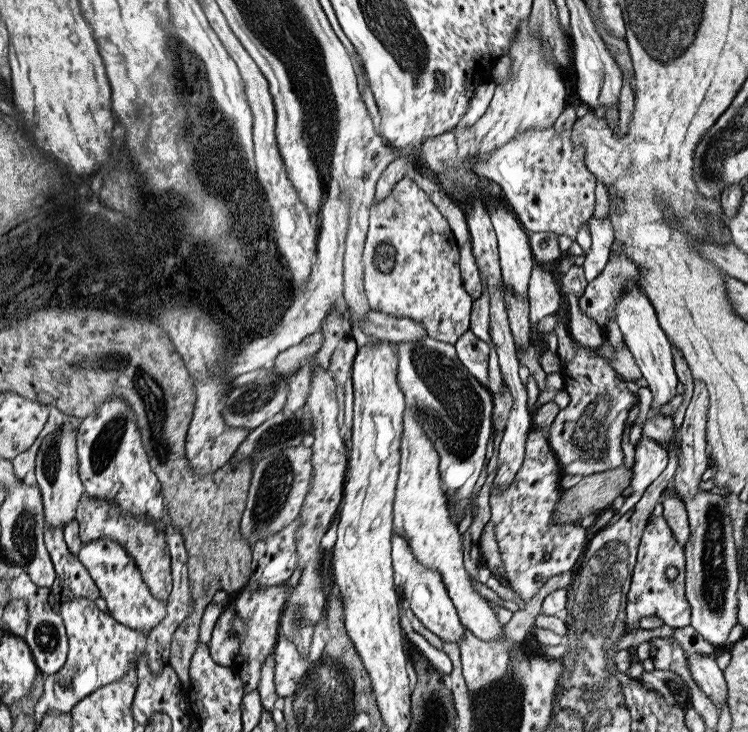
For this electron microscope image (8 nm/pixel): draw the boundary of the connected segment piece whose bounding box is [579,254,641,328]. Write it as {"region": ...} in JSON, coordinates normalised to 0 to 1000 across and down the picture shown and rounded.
{"region":[[[820,347],[806,372],[785,388],[782,402],[774,407],[774,421],[809,448],[809,443],[822,432],[822,415],[836,396],[838,380],[846,380],[846,385],[852,385],[854,377],[857,372],[841,350]]]}

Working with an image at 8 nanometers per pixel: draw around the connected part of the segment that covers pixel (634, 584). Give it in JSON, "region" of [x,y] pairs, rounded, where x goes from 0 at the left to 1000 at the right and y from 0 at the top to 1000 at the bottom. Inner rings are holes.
{"region":[[[878,705],[868,710],[868,716],[860,724],[857,740],[852,746],[852,768],[846,776],[844,801],[838,809],[838,866],[852,861],[854,844],[884,844],[886,855],[916,858],[924,852],[924,828],[916,817],[916,751],[902,738],[892,708]],[[894,773],[902,773],[908,779],[908,790],[892,792],[889,779]]]}

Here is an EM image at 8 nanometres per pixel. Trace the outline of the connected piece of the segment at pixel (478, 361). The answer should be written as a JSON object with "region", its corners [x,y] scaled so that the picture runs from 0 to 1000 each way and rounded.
{"region":[[[630,451],[619,456],[611,467],[611,484],[616,495],[627,503],[632,516],[638,516],[646,527],[651,525],[651,492],[654,492],[654,470],[640,464]]]}

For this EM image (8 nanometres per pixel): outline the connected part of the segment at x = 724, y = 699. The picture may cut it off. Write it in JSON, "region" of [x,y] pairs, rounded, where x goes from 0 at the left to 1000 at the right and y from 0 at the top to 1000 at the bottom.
{"region":[[[918,896],[918,907],[921,907],[921,918],[926,932],[932,934],[932,940],[951,954],[951,959],[959,964],[961,975],[964,975],[964,964],[975,967],[975,943],[969,934],[969,918],[959,913],[959,902],[953,902],[951,896]]]}

